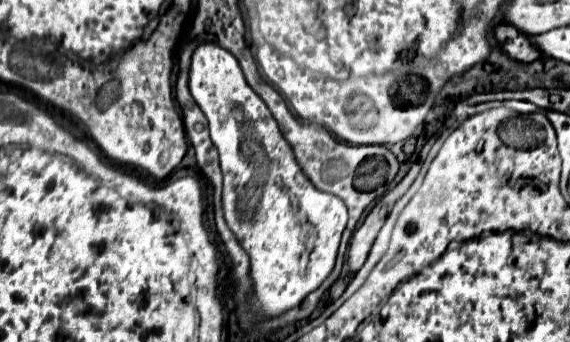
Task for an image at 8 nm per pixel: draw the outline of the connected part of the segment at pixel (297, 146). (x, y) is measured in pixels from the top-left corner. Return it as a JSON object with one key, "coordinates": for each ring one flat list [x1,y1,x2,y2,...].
{"coordinates":[[262,81,262,99,264,103,268,105,268,109,272,111,284,139,290,143,292,151,294,151,294,157,300,165,300,169,304,171,304,175,310,179,310,183,320,189,320,191,326,191,326,193,332,193,336,197,340,197,346,207,348,207,348,225,346,225,346,231,342,235,342,247,340,247,340,257,344,255,344,249,348,247,348,239,360,219,360,215,364,213,364,209,374,203,382,193,384,193,384,187,378,187,376,191,370,191,370,193,364,193,364,191,358,191,354,189,352,181,354,181,354,173,356,173,356,167,360,165,360,161,366,157,366,155,372,155,372,147,364,147,364,145,348,145,348,143,342,143,342,141,336,141,324,127,314,124,302,124,298,119,288,111,284,99,280,97,280,94,274,90,269,84,266,85]]}

